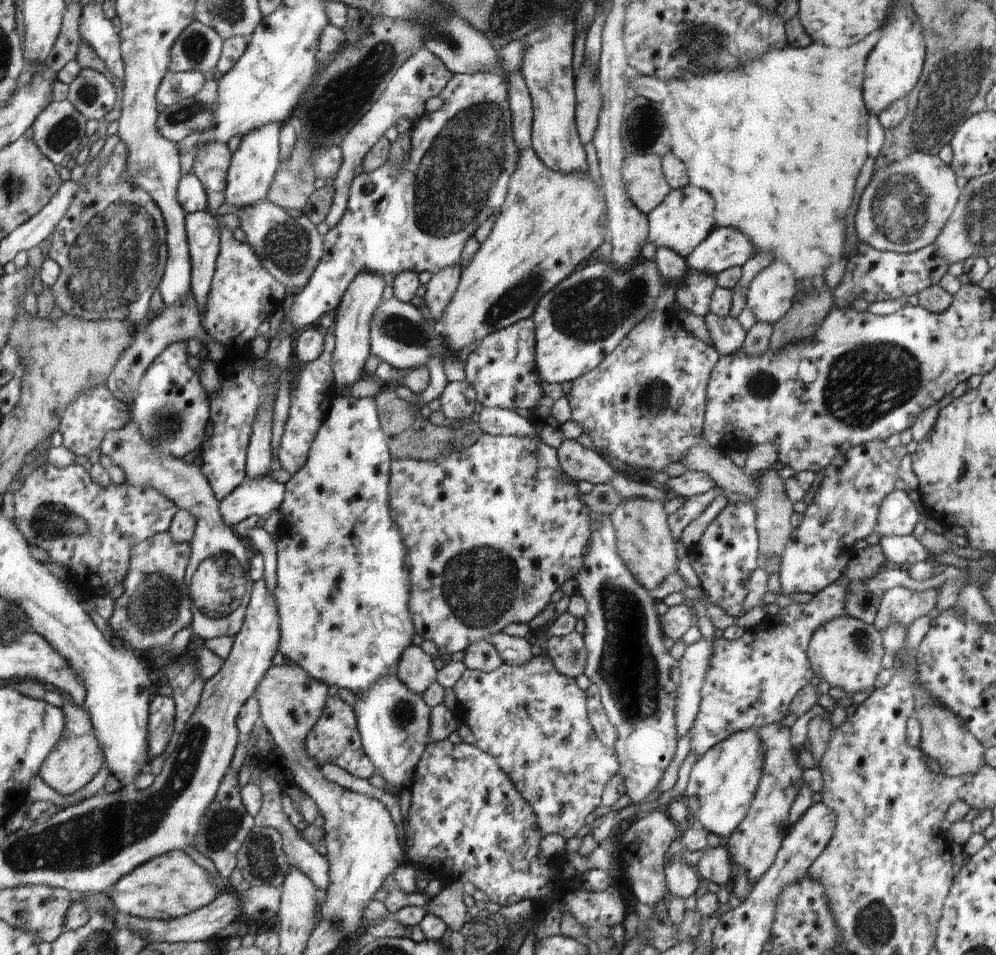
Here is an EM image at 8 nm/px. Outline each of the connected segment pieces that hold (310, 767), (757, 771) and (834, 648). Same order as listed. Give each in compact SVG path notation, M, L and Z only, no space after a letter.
M286 662L272 665L260 682L255 697L258 699L260 723L274 737L278 748L291 761L296 786L310 796L324 818L323 842L329 862L329 886L326 899L318 906L318 919L327 918L340 924L344 937L354 935L362 913L368 908L374 894L382 888L386 876L405 862L398 842L396 827L384 803L376 797L342 788L327 781L320 773L320 764L306 750L306 738L319 719L328 696L328 685L316 681L300 665Z
M755 728L735 732L710 748L694 764L685 791L686 804L690 811L691 821L695 820L708 833L713 832L723 840L736 830L746 816L750 803L754 798L759 780L762 778L765 748L759 739Z
M842 615L828 620L812 633L807 657L813 674L832 687L842 688L852 697L856 692L874 688L872 685L882 669L881 660L885 652L882 633L873 624Z

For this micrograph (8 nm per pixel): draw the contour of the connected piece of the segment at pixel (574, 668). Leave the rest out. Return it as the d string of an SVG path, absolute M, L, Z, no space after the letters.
M574 630L561 637L550 637L545 643L547 654L560 674L575 679L584 672L587 652L582 634Z

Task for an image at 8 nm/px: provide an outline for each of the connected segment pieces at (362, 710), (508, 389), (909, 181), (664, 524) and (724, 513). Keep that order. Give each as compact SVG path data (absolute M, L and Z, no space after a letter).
M397 675L382 678L368 691L355 695L353 704L363 748L376 770L401 792L410 788L412 774L428 744L431 708Z
M531 317L483 338L465 358L465 379L483 407L500 407L529 413L544 392L535 363L535 324Z
M918 150L879 171L884 172L884 192L880 196L860 196L854 220L858 240L895 253L910 253L932 245L951 217L961 191L950 165L936 154Z
M649 498L623 499L618 507L609 514L617 536L617 551L635 579L649 592L672 573L676 573L675 538L664 510L664 502Z
M752 502L728 503L704 530L701 539L688 546L693 559L691 566L700 580L707 604L720 606L728 616L735 619L744 612L743 602L749 591L749 578L758 568L759 536L756 519Z

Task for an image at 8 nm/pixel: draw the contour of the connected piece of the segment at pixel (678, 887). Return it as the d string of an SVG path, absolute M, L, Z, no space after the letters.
M674 856L664 869L667 890L673 896L682 897L684 900L702 884L702 878L696 869L688 865L680 856Z

